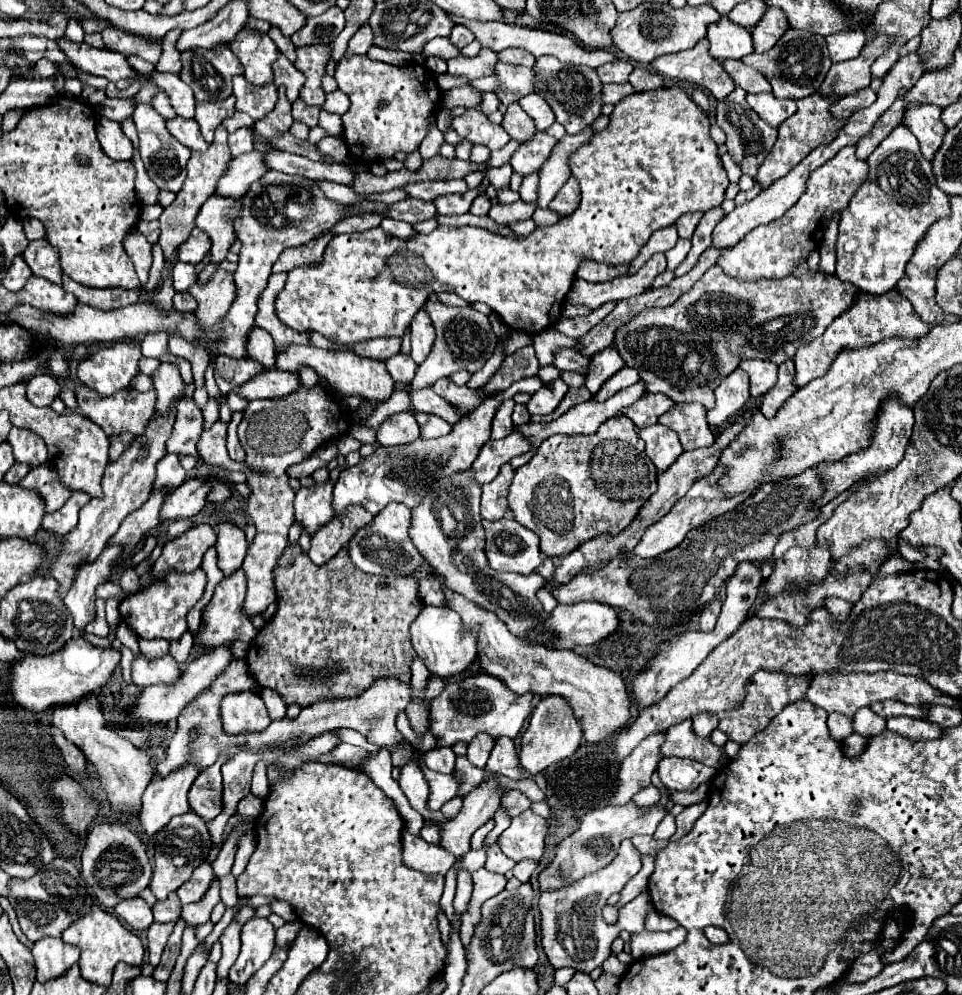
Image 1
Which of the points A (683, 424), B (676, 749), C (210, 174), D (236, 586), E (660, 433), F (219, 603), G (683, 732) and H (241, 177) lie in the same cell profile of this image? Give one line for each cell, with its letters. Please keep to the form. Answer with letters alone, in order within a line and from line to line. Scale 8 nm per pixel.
A
B G
C
D F
E
H

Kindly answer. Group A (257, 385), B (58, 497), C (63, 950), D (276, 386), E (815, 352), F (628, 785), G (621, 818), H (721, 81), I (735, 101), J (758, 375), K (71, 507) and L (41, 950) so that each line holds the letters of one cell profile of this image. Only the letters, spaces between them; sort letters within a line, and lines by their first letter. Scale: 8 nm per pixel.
A D
B
C L
E
F
G
H
I
J
K

